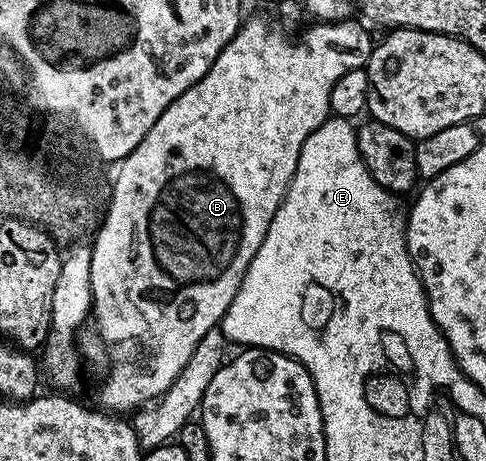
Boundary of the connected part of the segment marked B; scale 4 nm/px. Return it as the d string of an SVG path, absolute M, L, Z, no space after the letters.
M353 18L341 19L338 23L315 22L314 27L308 28L299 37L298 44L290 43L289 37L276 24L269 23L266 19L249 19L239 26L238 32L228 41L228 45L224 45L206 76L196 85L189 87L180 97L176 97L176 101L172 101L172 105L164 109L156 125L152 125L144 141L140 141L140 145L136 145L136 149L132 149L132 153L128 153L128 157L124 157L122 162L117 164L114 187L112 183L108 191L106 214L102 216L98 230L93 232L90 249L94 298L92 327L94 323L103 345L106 346L106 363L110 366L102 379L102 388L98 391L97 406L107 412L133 413L153 404L170 388L172 381L180 377L184 365L188 365L188 357L192 357L192 349L200 345L200 337L204 337L208 329L221 324L228 305L232 305L232 297L236 297L244 281L244 273L252 257L256 257L268 233L276 209L286 196L304 141L321 123L325 123L331 114L330 94L336 81L340 81L344 73L363 70L364 64L370 60L370 52L376 46L375 40L370 40L369 33L365 31L367 28L361 22L354 23Z

